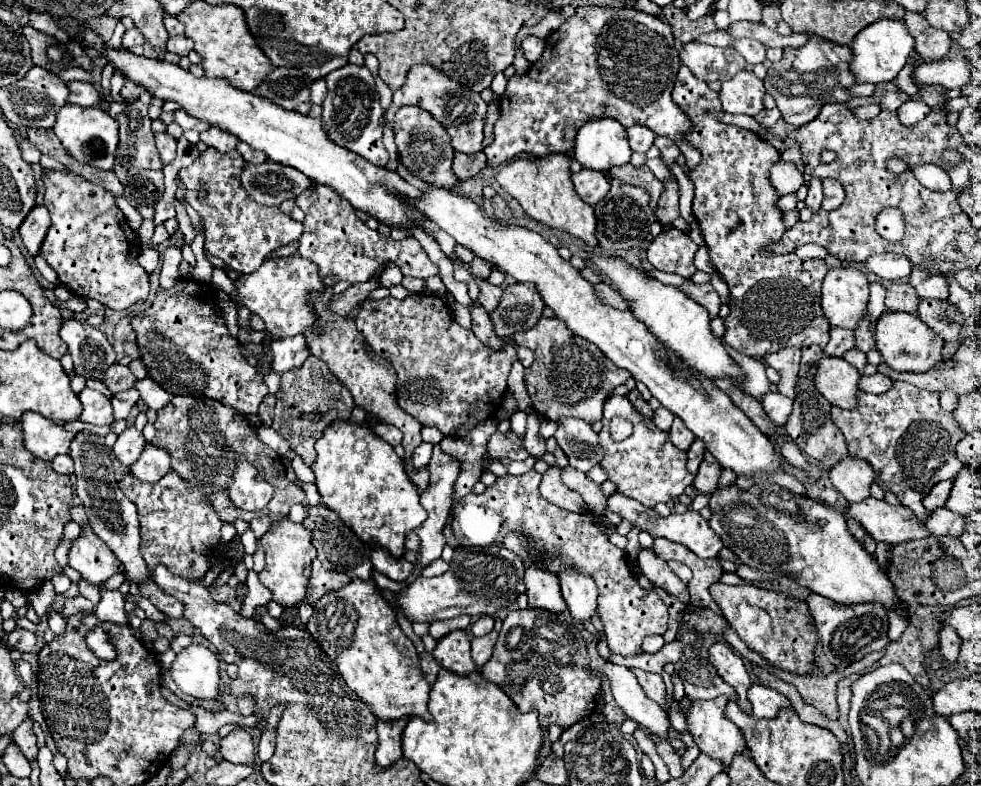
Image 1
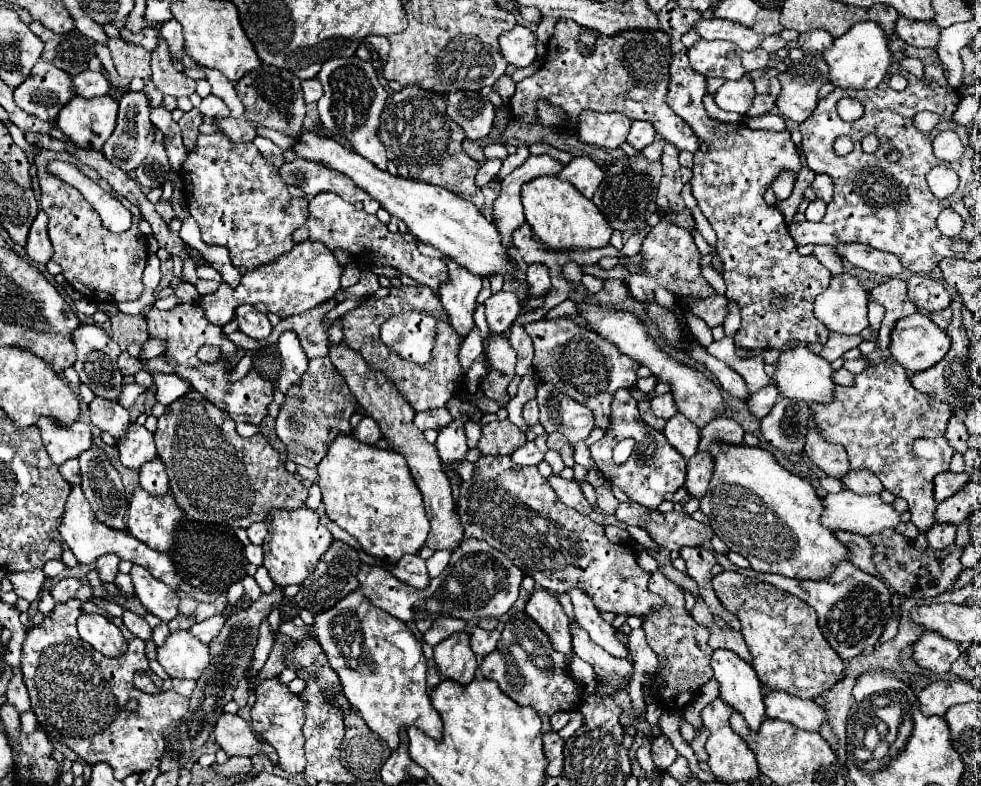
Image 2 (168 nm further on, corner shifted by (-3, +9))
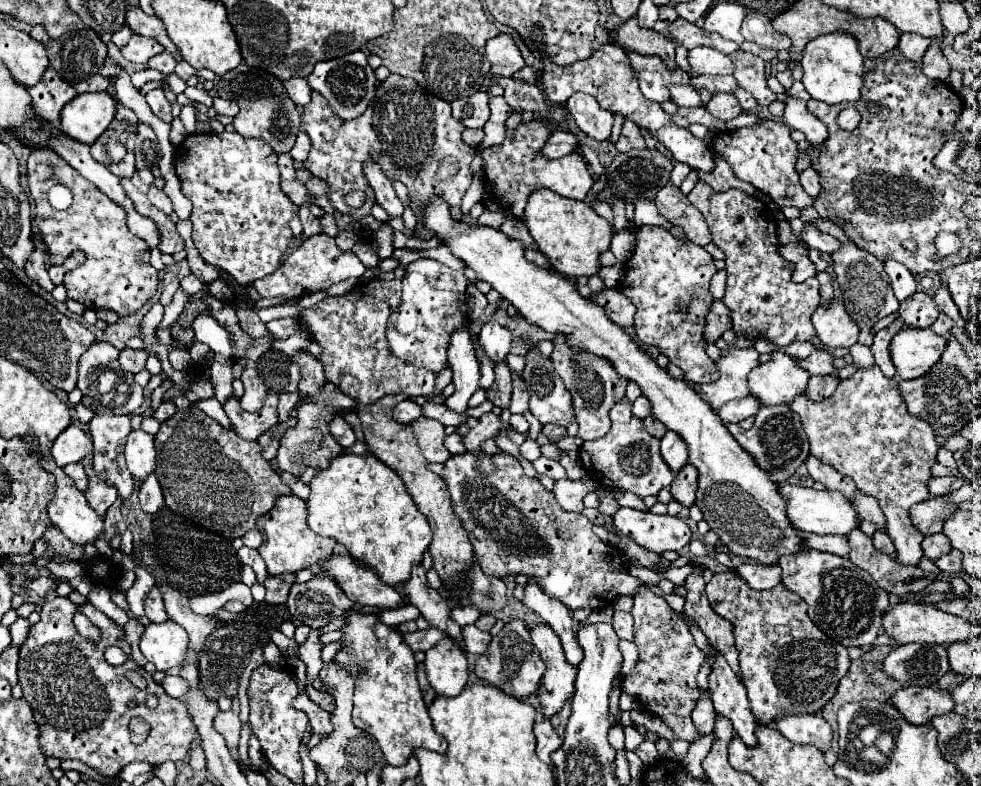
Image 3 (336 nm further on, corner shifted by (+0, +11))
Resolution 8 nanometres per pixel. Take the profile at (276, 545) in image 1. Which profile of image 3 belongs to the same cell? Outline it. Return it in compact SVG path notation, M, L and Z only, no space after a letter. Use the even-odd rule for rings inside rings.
M296 495L278 497L274 509L256 521L256 529L264 537L264 543L258 547L258 553L266 561L270 575L298 573L310 565L324 563L332 555L332 549L336 545L336 539L322 537L308 527L308 505Z

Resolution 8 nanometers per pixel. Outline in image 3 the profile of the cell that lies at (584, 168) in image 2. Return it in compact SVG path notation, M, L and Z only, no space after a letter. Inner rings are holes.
M532 121L530 125L520 123L516 131L506 131L506 139L500 145L484 149L482 157L484 157L484 167L486 167L486 173L484 173L486 183L488 183L494 199L506 211L512 211L516 217L524 215L528 195L534 189L548 187L562 197L582 201L582 199L586 199L588 191L594 185L594 177L590 175L588 163L584 161L582 155L570 153L570 155L566 155L562 159L554 159L554 161L538 155L540 147L546 143L546 137L550 137L550 131L540 121Z

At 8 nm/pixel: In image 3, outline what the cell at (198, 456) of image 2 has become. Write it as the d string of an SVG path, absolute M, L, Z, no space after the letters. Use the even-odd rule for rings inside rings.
M196 405L176 409L176 413L160 425L160 431L156 433L154 473L164 491L166 505L174 513L226 537L242 537L246 531L254 529L260 515L268 513L274 507L280 495L292 495L292 489L284 485L282 477L272 469L272 463L262 457L262 447L258 445L258 441L242 439L234 431L224 429L216 419L208 417Z

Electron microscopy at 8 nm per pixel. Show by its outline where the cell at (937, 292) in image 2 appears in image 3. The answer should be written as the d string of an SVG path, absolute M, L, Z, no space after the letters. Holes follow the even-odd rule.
M916 291L900 303L900 317L908 327L930 327L938 315L940 309L934 303L934 297L922 291Z

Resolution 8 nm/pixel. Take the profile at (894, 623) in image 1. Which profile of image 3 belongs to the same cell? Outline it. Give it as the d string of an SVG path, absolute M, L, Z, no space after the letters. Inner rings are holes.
M800 533L800 537L806 541L808 547L812 549L820 549L820 551L830 551L842 557L848 557L850 545L848 545L848 537L846 535L808 535L808 533Z

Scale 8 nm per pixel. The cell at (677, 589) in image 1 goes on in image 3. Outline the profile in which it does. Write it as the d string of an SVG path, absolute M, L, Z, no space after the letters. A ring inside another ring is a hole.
M646 585L638 587L630 615L634 617L634 643L638 647L640 659L632 675L624 677L622 691L634 695L644 711L658 715L678 735L678 739L688 743L696 741L700 735L692 725L690 711L700 697L696 675L706 661L704 651L694 643L690 627L674 613L670 603Z

